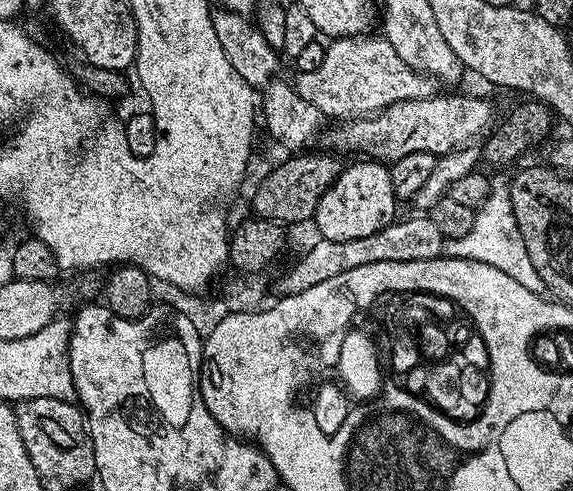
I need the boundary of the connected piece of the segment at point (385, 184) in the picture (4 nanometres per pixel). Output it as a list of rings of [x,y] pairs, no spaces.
[[[367,158],[356,163],[360,164],[352,164],[349,168],[347,165],[341,171],[340,177],[332,181],[318,202],[314,225],[323,239],[350,242],[354,238],[367,238],[397,219],[398,202],[394,198],[394,186],[390,186],[388,168]]]

